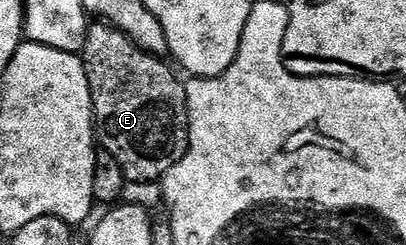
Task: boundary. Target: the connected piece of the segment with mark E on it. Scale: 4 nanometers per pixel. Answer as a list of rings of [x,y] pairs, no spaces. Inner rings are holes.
[[[103,21],[93,22],[87,28],[82,60],[86,77],[89,78],[95,138],[99,146],[108,150],[118,161],[129,184],[163,180],[164,174],[178,161],[182,161],[188,151],[188,98],[182,79],[164,64],[165,60],[161,56],[138,49],[138,45],[134,45],[126,33]]]

